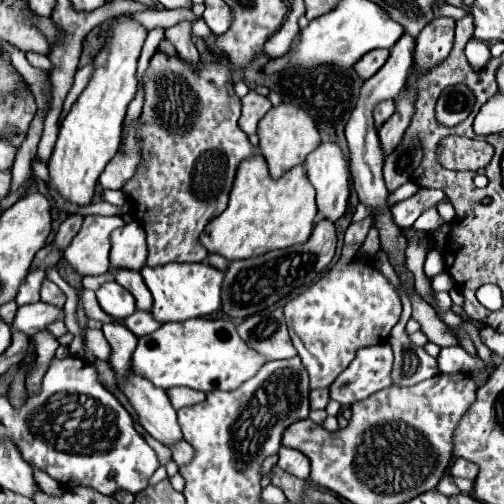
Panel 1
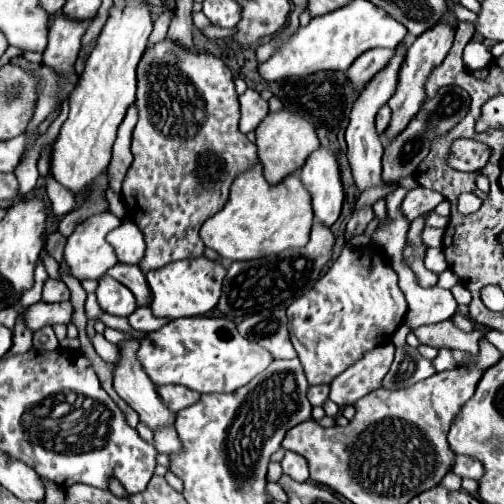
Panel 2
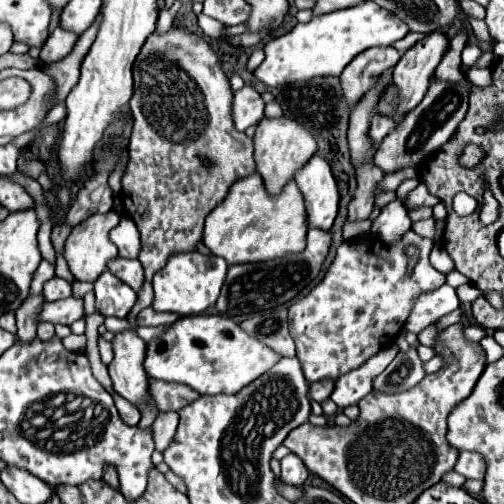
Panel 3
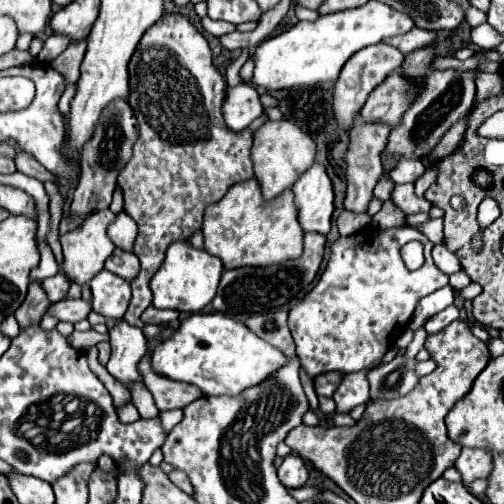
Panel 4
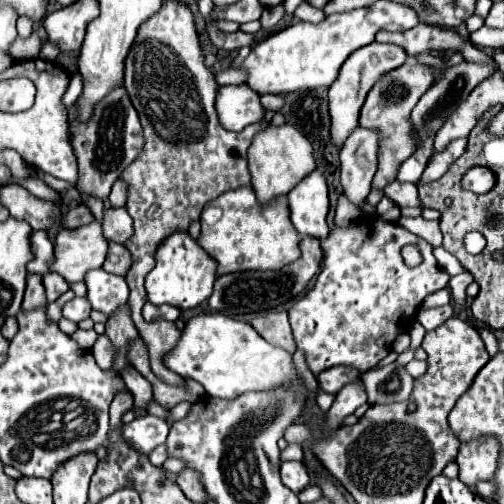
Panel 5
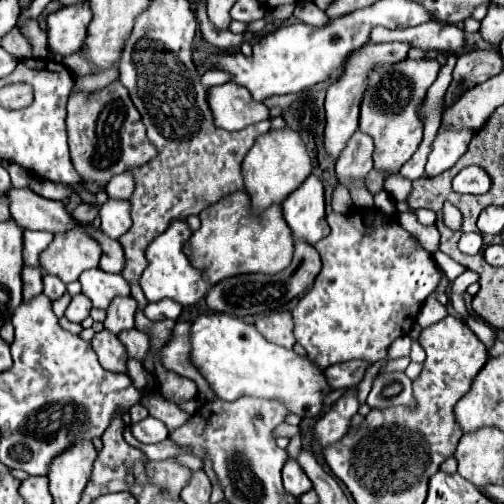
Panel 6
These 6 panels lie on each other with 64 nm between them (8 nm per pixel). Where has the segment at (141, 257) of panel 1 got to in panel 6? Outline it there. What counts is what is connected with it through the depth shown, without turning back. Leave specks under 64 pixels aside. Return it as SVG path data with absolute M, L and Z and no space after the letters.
M108 200L106 204L102 204L100 208L100 218L102 218L102 226L100 230L118 240L122 234L128 232L128 228L132 226L132 218L130 218L130 202L124 200Z

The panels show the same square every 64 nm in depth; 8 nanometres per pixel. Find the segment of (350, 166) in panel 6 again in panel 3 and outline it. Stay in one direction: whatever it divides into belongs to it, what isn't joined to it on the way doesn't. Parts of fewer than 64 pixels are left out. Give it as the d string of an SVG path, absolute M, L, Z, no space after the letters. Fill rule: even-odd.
M386 114L372 116L372 140L376 140L376 146L392 128L396 128L396 122L392 118L388 118ZM372 168L364 180L358 178L358 188L354 192L354 200L348 204L348 220L350 222L360 222L368 220L372 210L374 210L374 186L384 178L384 174L378 168Z

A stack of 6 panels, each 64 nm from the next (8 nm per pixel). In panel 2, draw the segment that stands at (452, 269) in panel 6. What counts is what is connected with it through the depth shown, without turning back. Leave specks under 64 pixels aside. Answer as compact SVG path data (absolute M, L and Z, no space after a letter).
M428 248L426 256L424 256L424 266L432 272L444 272L448 268L448 262L444 258L444 252L440 248Z

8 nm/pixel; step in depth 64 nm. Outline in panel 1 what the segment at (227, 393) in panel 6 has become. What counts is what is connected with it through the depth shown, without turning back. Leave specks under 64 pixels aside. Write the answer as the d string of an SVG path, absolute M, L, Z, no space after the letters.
M210 318L162 324L156 332L138 338L138 346L132 354L134 374L164 390L174 386L186 386L202 392L232 390L252 378L264 362L266 360L260 360L260 356L244 344L230 320Z

